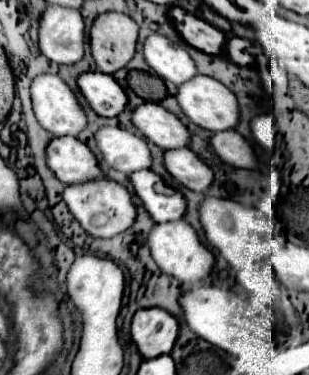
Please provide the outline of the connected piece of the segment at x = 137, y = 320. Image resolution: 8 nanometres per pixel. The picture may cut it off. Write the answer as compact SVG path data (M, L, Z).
M144 308L134 314L132 340L144 358L170 354L178 338L178 320L162 308Z

